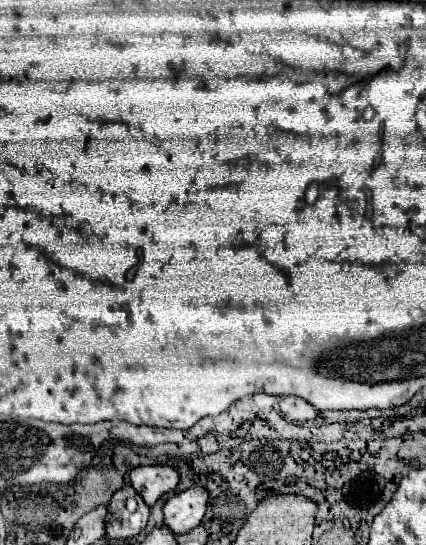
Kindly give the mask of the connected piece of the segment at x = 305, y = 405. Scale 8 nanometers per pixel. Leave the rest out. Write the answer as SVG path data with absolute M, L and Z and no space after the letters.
M285 396L279 400L279 408L283 410L285 416L289 416L293 422L311 422L317 418L317 410L315 406L311 406L309 402L297 398L297 396Z

